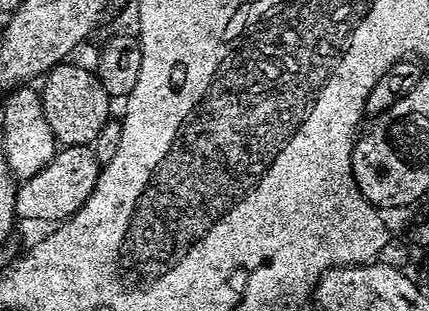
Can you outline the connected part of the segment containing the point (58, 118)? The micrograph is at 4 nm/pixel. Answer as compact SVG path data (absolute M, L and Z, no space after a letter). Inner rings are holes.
M73 63L55 66L44 78L45 86L40 86L39 89L43 111L47 115L47 123L51 123L55 139L62 146L92 146L103 127L111 120L111 98L92 68L84 69L81 65L69 64Z

